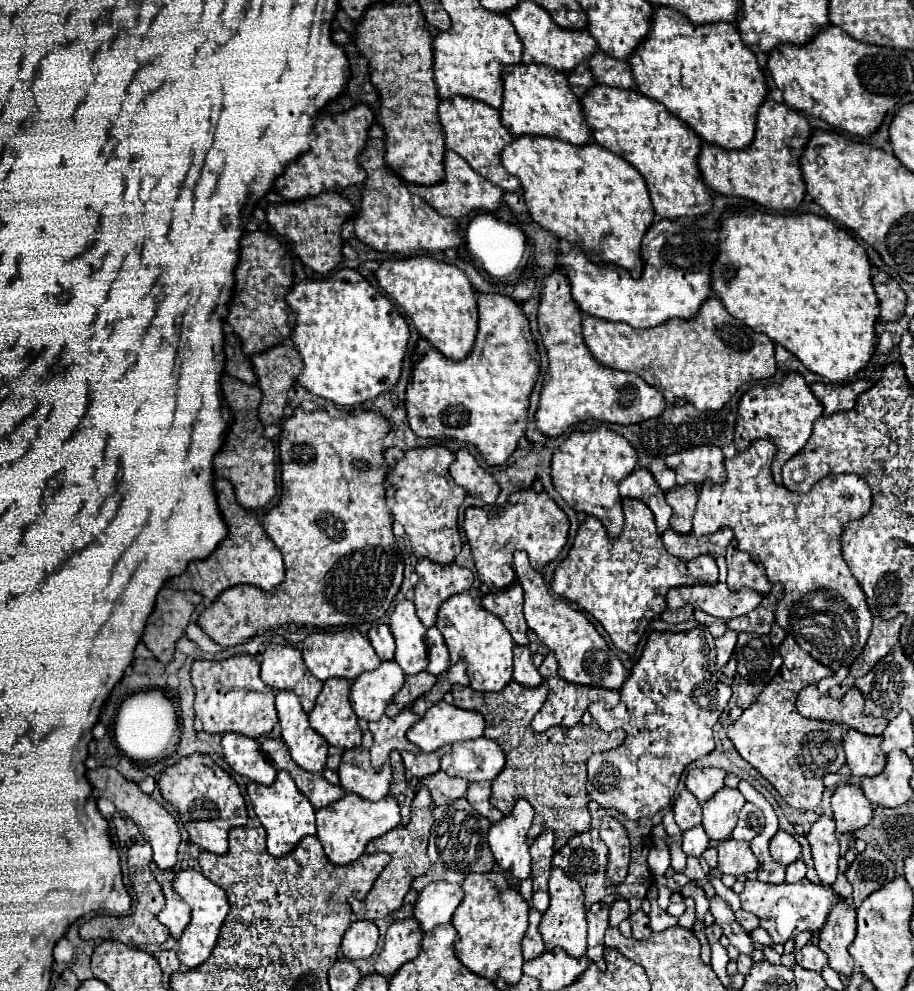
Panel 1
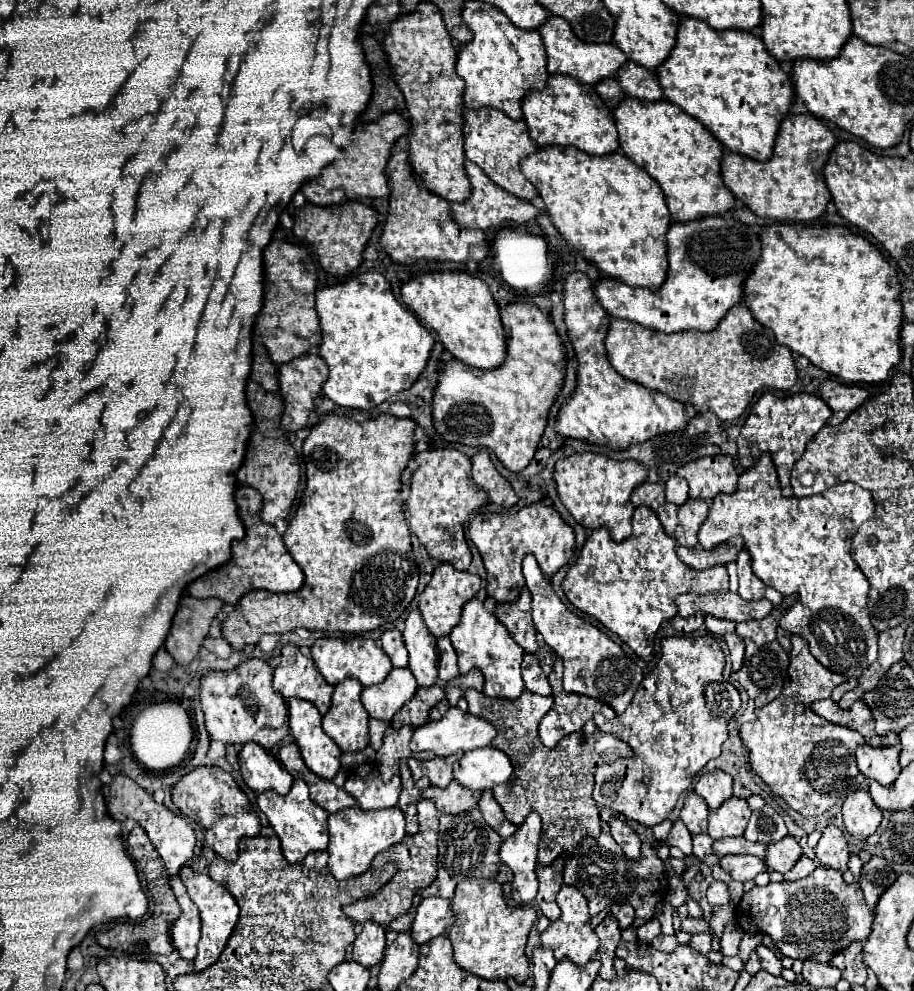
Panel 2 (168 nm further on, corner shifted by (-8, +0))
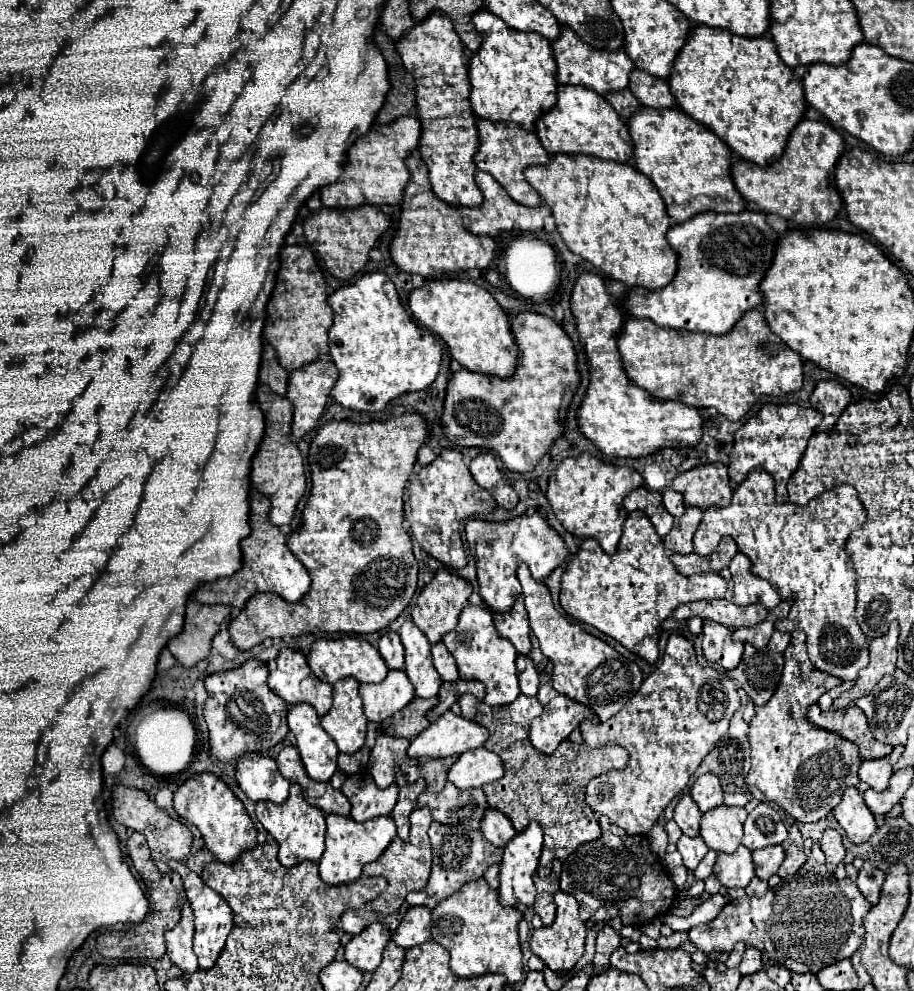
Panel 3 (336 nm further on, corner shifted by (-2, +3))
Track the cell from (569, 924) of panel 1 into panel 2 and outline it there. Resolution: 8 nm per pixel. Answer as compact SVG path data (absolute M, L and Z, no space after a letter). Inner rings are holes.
M563 885L559 895L557 895L557 903L561 907L561 917L557 921L551 921L551 925L541 933L541 945L553 949L557 961L563 957L569 957L573 963L585 965L599 949L599 939L591 927L591 915L589 915L587 899L583 897L583 893L577 887Z

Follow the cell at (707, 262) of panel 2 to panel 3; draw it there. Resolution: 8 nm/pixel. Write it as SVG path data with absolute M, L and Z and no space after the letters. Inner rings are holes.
M703 212L693 216L693 220L671 226L667 240L679 254L679 270L673 282L661 290L631 288L623 302L631 316L649 318L661 328L721 336L731 332L733 324L737 324L747 310L763 304L759 284L773 264L779 240L779 234L767 224L763 212Z

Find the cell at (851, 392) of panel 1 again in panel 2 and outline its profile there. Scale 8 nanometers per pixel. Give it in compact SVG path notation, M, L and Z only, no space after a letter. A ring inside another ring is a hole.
M827 379L821 385L819 393L821 393L821 399L833 411L833 415L829 417L829 425L839 425L843 419L847 419L847 415L851 415L869 397L867 389L833 381L833 379Z

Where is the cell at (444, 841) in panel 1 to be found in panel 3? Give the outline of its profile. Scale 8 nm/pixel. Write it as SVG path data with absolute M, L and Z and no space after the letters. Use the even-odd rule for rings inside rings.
M433 822L429 828L429 838L431 838L431 846L433 846L433 870L431 870L431 878L427 882L427 886L419 892L409 892L407 894L407 902L411 906L427 906L427 908L435 908L441 900L453 896L453 892L459 892L467 882L471 880L479 880L483 878L485 870L493 864L501 862L501 850L495 848L493 844L489 844L481 832L473 830L473 832L463 832L455 826L443 826Z

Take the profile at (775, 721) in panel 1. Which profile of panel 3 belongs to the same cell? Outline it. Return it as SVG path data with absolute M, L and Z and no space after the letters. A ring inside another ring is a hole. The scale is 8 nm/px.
M791 632L791 642L783 658L785 668L773 698L769 704L755 708L757 714L749 724L751 770L745 780L757 786L767 800L777 802L797 822L811 824L829 816L841 802L845 788L859 784L857 770L861 760L855 744L807 722L805 714L809 706L813 706L823 692L841 684L841 680L813 668L805 648L805 632Z

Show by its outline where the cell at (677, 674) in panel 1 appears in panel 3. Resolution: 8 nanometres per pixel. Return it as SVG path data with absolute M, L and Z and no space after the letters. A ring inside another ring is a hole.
M671 634L661 664L649 678L643 680L639 692L621 710L603 724L595 726L591 720L585 720L579 726L583 742L587 746L599 748L613 742L629 752L629 764L623 772L601 774L587 784L589 808L607 816L613 824L619 824L619 828L629 834L647 834L659 820L665 806L687 786L689 778L695 774L713 744L717 744L717 740L727 732L729 720L737 708L739 694L735 690L735 684L729 678L721 676L717 670L699 666L695 660L693 642L689 642L681 634Z

